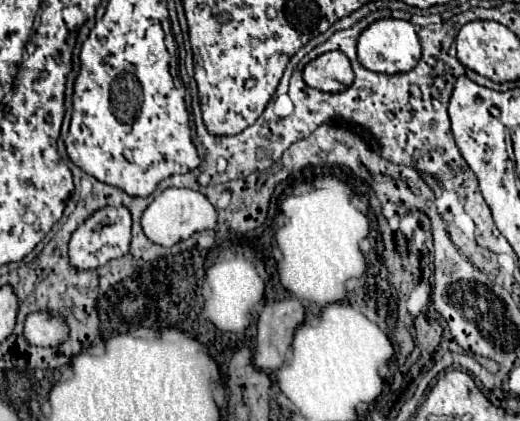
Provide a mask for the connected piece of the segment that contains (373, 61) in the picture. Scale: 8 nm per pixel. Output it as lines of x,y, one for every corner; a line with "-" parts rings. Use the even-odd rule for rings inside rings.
381,19
381,21
375,21
373,25
369,25
361,33
359,45
357,45
357,55
359,55
359,61
365,69
371,69
373,73
395,75
395,73
411,71
419,63
421,43
419,43
419,37
415,33
415,27
409,21

